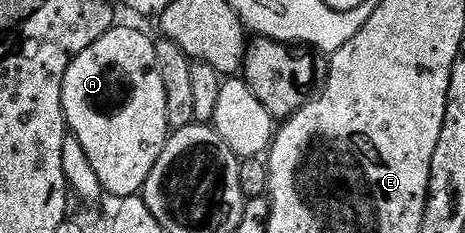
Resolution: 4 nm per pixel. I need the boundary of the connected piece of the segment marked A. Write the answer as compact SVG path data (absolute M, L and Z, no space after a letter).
M113 25L105 35L98 37L98 41L94 41L94 45L90 45L90 49L78 53L78 57L74 57L70 69L66 69L66 77L62 81L62 109L64 110L64 122L69 132L78 141L78 145L82 145L82 149L86 149L86 157L90 157L90 165L94 165L94 173L98 173L98 181L104 186L105 192L109 196L112 194L113 200L116 201L131 195L141 194L146 185L146 177L150 177L150 169L154 169L158 157L162 157L162 149L170 134L168 118L166 117L166 85L162 85L158 57L154 57L153 36L143 35L142 32L135 31L132 27Z

